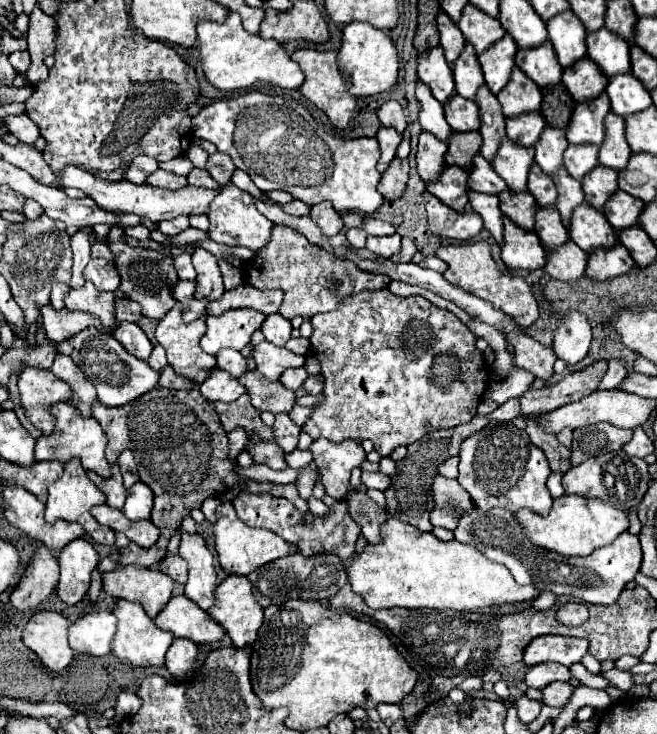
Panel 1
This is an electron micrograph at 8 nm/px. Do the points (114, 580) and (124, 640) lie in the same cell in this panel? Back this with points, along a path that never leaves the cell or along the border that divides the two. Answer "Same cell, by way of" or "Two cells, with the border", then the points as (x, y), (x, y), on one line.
Two cells, with the border (116, 599), (138, 601), (143, 606), (143, 609), (145, 609), (145, 613), (148, 613), (149, 617), (154, 619)

